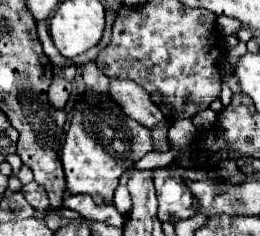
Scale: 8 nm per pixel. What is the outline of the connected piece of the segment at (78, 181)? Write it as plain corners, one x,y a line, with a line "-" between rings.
85,92
83,100
75,104
71,128
61,150
67,190
71,194
89,194
95,204
113,202
113,192
121,174
153,148
155,144
149,128
125,116
117,104
101,102
99,94

